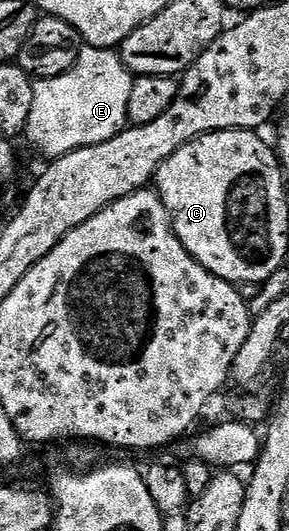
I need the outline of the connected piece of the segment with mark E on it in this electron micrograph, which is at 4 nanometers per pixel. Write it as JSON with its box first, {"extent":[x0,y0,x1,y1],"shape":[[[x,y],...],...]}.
{"extent":[25,45,135,160],"shape":[[[84,45],[77,56],[77,64],[69,68],[69,72],[61,72],[61,76],[41,78],[33,88],[33,109],[29,112],[29,120],[25,138],[31,141],[31,146],[39,154],[44,154],[47,160],[54,160],[73,152],[77,148],[85,148],[93,144],[101,144],[105,140],[113,140],[129,123],[129,91],[133,89],[135,78],[122,57],[114,49],[102,50],[96,46]]]}

